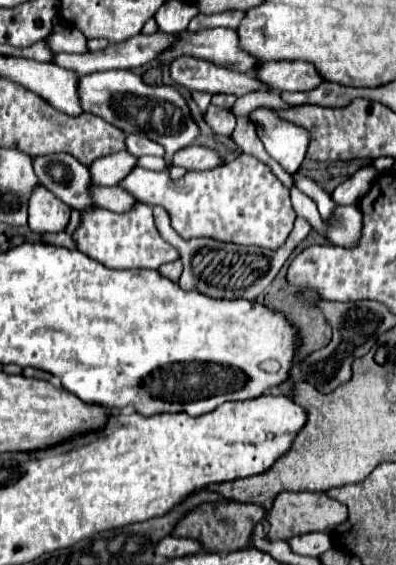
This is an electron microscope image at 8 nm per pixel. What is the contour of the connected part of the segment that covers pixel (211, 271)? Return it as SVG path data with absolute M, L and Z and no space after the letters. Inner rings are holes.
M154 207L154 223L164 241L176 247L180 253L180 261L184 263L184 273L178 281L178 285L186 291L200 291L204 295L216 297L216 299L256 299L276 277L276 273L282 269L294 247L310 233L312 227L303 218L297 217L294 228L286 243L276 249L268 251L262 247L244 247L244 245L234 245L234 243L220 243L214 239L182 239L172 227L170 227L170 217L162 207Z

